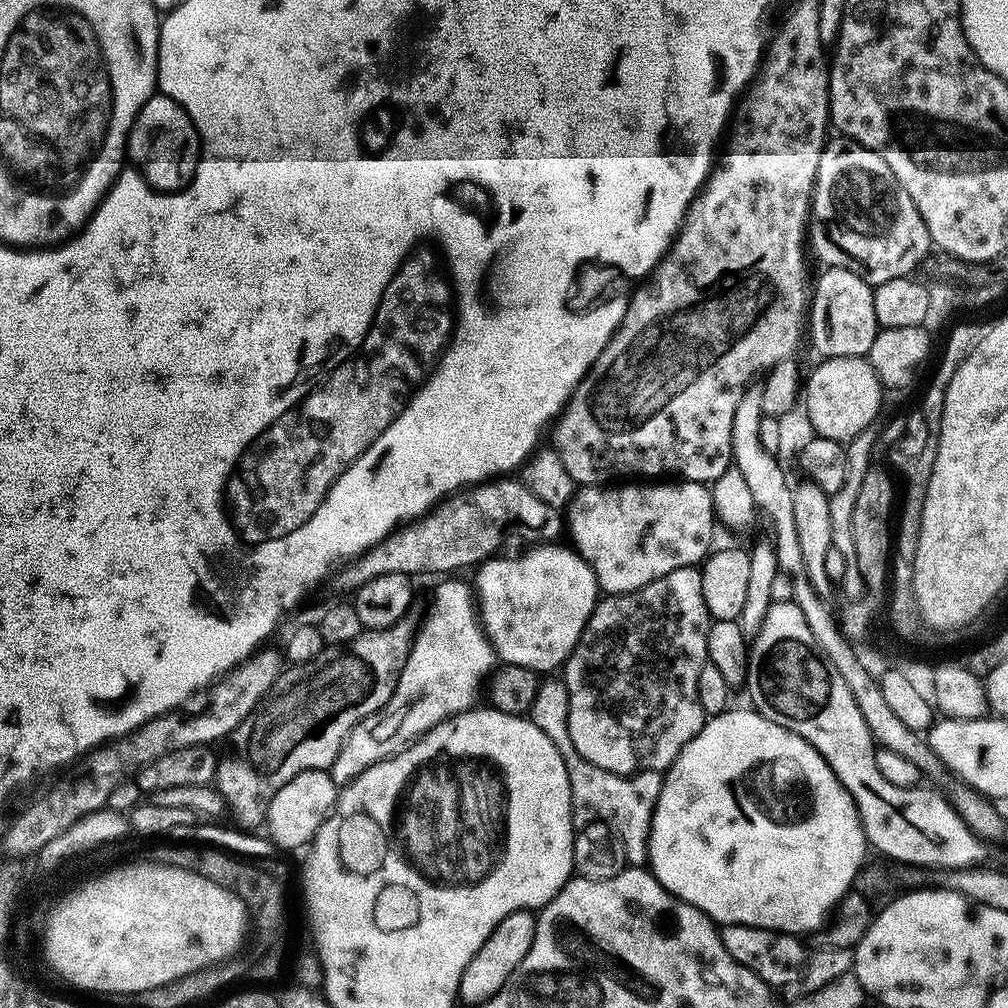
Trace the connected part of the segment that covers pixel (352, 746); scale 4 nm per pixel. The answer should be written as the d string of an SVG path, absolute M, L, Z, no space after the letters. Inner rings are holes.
M456 578L441 579L444 581L437 586L428 608L429 616L411 637L408 655L394 680L392 696L377 712L358 721L344 740L342 750L338 750L338 758L334 758L330 769L332 781L338 786L349 784L362 770L417 743L442 721L477 707L480 687L484 679L486 684L493 675L498 657L478 619L469 581L467 584L452 579Z

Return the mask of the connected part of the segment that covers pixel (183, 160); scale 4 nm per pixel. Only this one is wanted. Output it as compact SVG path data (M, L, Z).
M161 92L153 93L136 115L129 132L126 152L142 172L147 184L157 192L177 192L187 187L200 159L200 136L180 103Z

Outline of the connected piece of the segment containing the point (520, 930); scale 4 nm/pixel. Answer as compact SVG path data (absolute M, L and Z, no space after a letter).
M531 911L506 914L506 918L502 918L502 922L498 922L498 926L494 926L490 938L486 938L486 942L482 942L482 946L476 951L474 958L470 958L466 970L462 970L459 999L465 1000L468 1004L483 1006L490 998L494 998L494 994L498 994L498 990L502 990L502 986L506 986L510 974L514 974L514 970L518 970L518 962L522 962L522 958L526 958L526 954L534 942L535 933L536 916Z

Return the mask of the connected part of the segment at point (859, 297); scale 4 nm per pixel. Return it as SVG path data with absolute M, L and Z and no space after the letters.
M841 268L823 269L820 277L815 277L814 289L810 294L810 315L806 328L812 332L812 344L821 357L863 356L867 357L870 346L878 331L874 314L873 285L867 284L858 274Z

